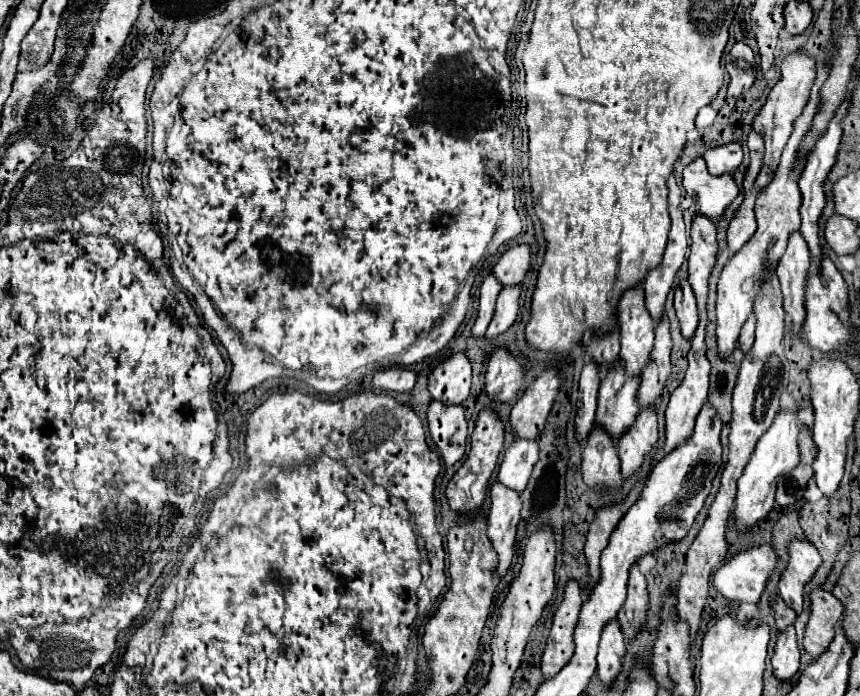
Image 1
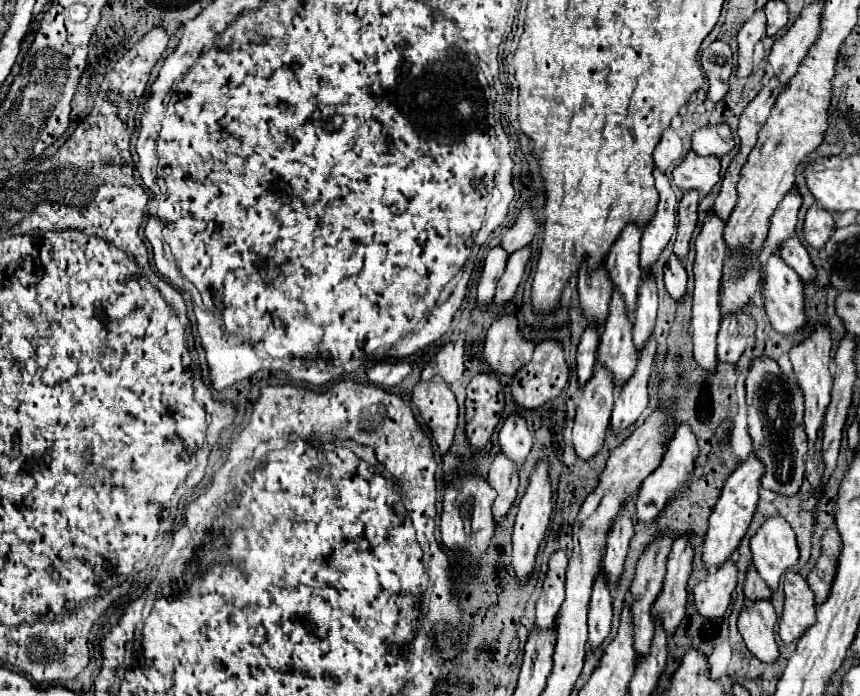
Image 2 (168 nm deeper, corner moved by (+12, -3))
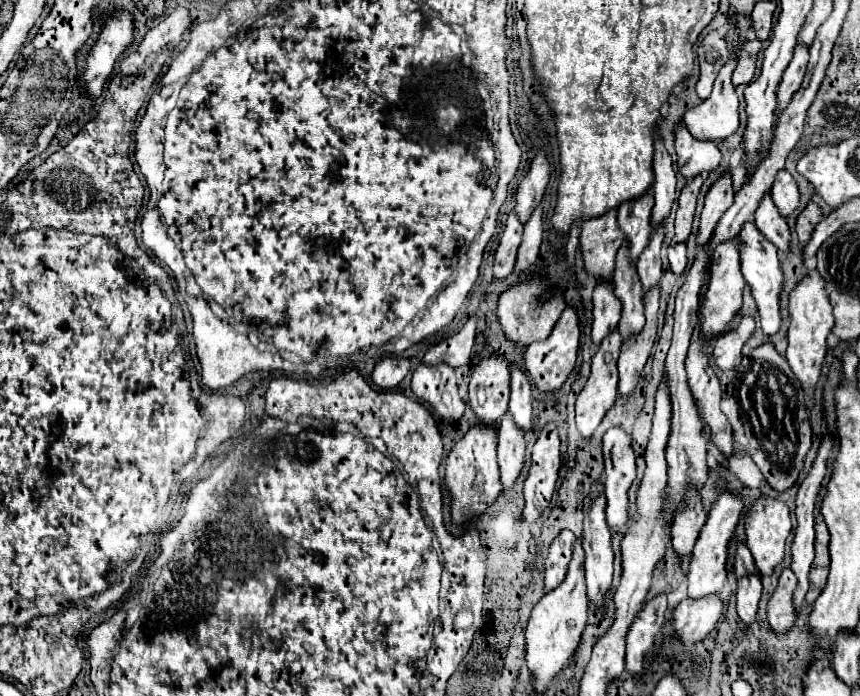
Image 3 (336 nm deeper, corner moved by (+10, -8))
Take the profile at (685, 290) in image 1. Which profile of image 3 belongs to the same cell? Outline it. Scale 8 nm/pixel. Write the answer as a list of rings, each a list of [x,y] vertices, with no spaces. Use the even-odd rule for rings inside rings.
[[[684,242],[670,244],[668,246],[668,260],[670,260],[672,272],[674,274],[682,274],[684,268],[686,268],[686,244]]]

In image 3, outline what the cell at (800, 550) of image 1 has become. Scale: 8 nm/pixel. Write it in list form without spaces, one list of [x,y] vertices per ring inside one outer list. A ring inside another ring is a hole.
[[[762,496],[756,498],[754,504],[750,506],[748,514],[746,514],[746,544],[754,556],[754,564],[760,570],[760,574],[772,574],[774,566],[778,562],[782,562],[784,558],[784,544],[788,534],[792,532],[792,520],[790,520],[790,510],[786,506],[786,502],[770,498],[770,496]]]

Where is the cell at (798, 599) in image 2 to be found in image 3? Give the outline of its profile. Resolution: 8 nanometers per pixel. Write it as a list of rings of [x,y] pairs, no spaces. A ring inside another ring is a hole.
[[[784,568],[780,578],[778,578],[778,586],[776,586],[776,590],[774,590],[774,594],[772,594],[772,598],[768,600],[768,606],[766,606],[768,624],[778,634],[788,632],[798,618],[794,614],[794,602],[792,602],[794,586],[796,586],[794,572],[790,568]]]

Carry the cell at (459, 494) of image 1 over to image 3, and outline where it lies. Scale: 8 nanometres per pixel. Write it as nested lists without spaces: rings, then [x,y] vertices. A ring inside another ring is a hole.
[[[502,356],[482,358],[470,376],[470,406],[478,418],[500,418],[508,410],[510,368]]]

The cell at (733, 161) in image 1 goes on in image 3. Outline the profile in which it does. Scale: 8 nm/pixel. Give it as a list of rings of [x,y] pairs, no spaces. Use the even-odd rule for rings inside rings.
[[[742,44],[734,46],[734,54],[728,58],[728,62],[722,66],[722,70],[718,72],[718,78],[714,82],[714,88],[710,92],[710,96],[706,100],[702,100],[698,106],[690,108],[684,114],[684,124],[688,126],[688,130],[696,136],[696,138],[710,138],[712,142],[718,142],[730,134],[736,132],[738,128],[738,96],[734,92],[734,86],[730,82],[730,76],[738,64],[738,54],[740,54]]]

